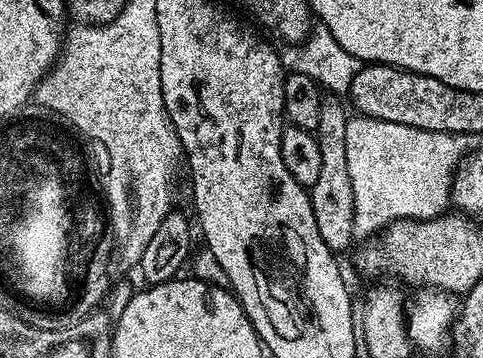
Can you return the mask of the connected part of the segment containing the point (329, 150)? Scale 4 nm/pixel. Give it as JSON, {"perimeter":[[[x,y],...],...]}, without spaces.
{"perimeter":[[[324,94],[320,118],[314,132],[321,150],[321,168],[317,183],[309,187],[310,203],[321,233],[327,246],[334,253],[342,253],[351,243],[355,230],[353,229],[353,185],[349,178],[348,160],[346,158],[346,126],[349,113],[346,104],[340,102],[338,94]]]}

